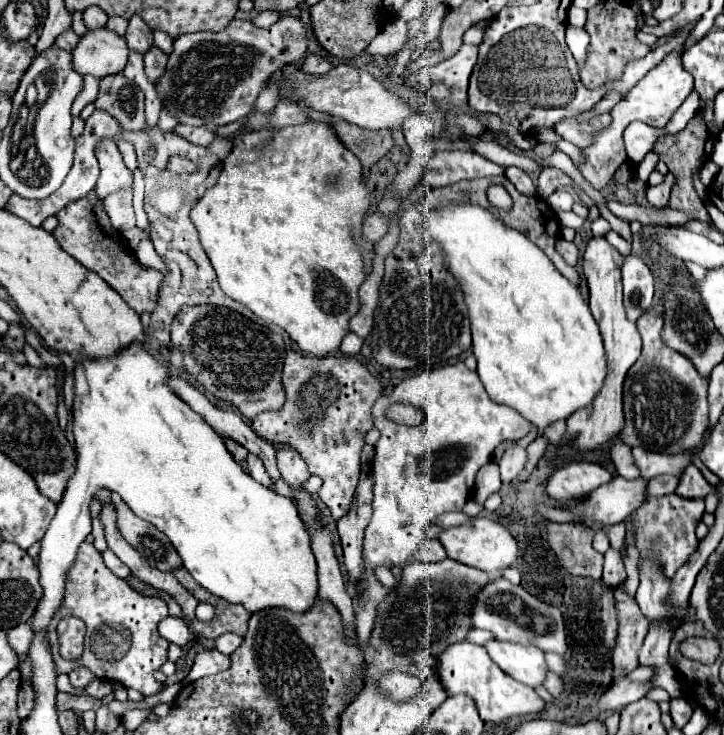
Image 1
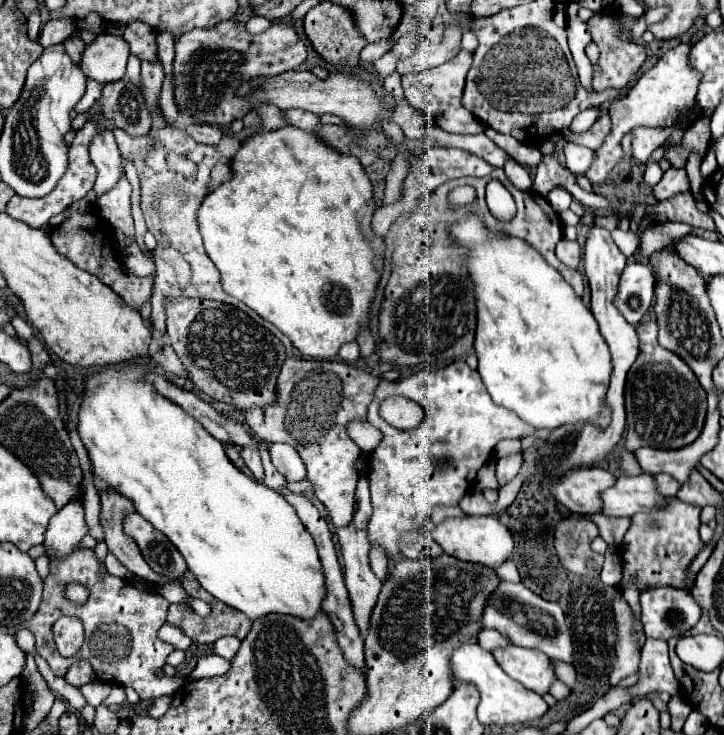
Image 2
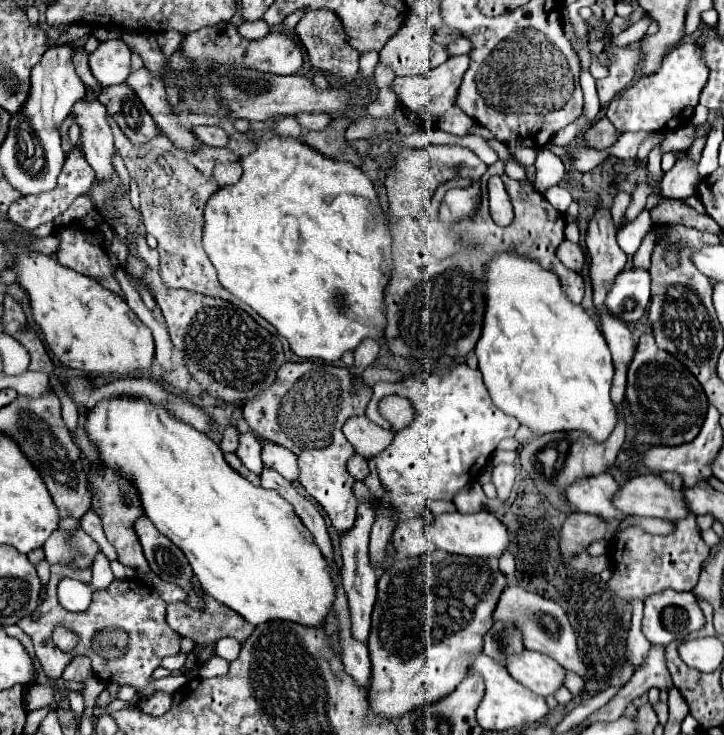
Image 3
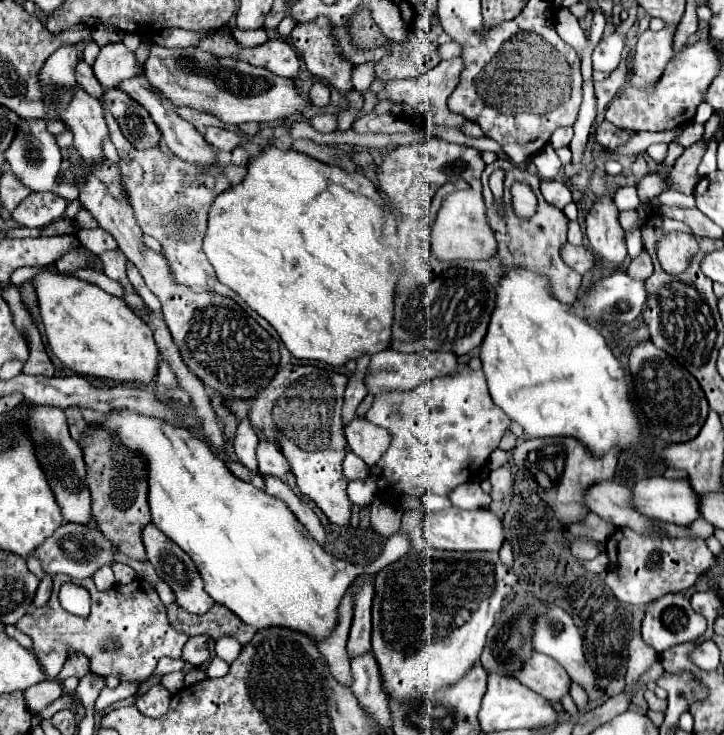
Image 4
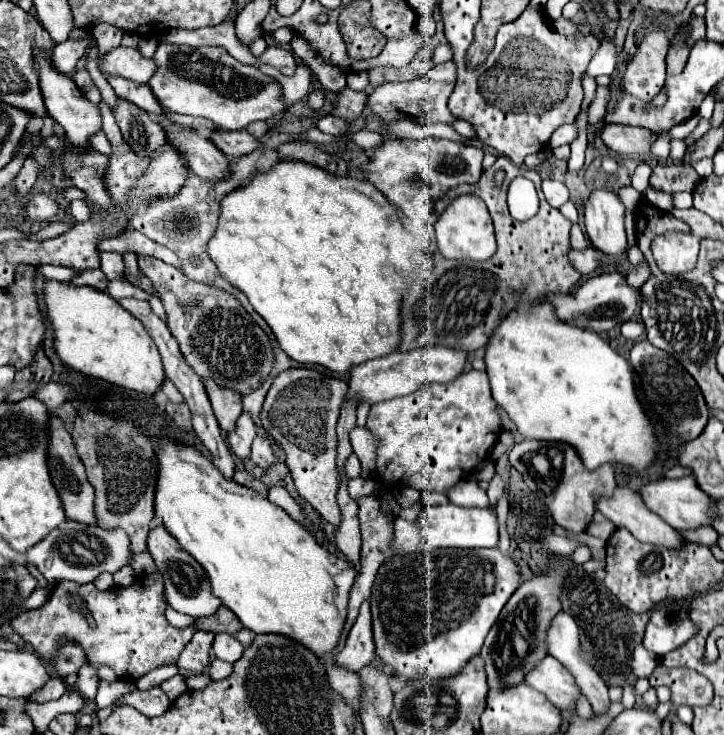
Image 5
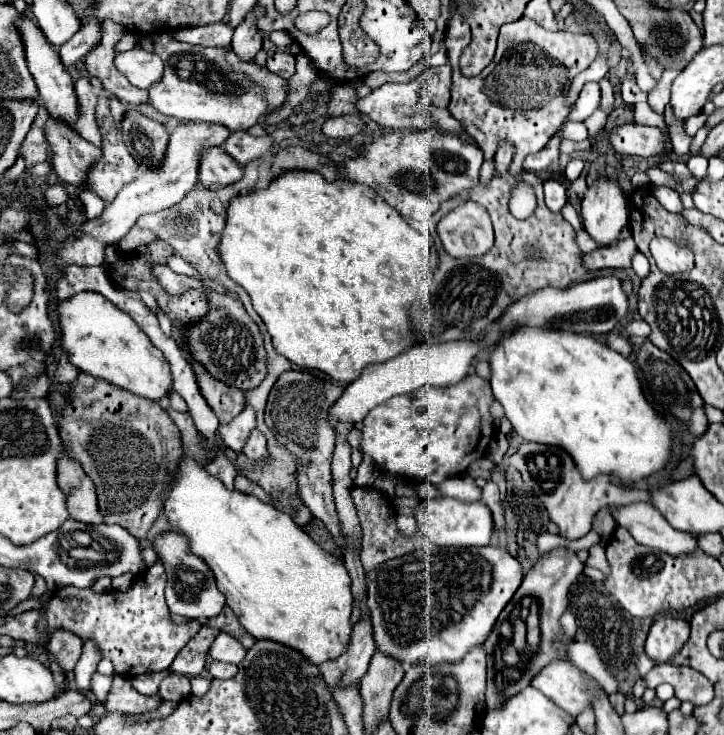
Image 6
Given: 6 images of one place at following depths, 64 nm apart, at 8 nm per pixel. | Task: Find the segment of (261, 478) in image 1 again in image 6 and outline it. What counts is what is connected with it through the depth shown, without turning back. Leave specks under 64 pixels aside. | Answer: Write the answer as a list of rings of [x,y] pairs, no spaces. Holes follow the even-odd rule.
[[[246,404],[246,408],[232,422],[218,428],[218,434],[224,440],[224,444],[238,454],[238,452],[242,452],[244,440],[248,438],[248,432],[254,426],[256,426],[256,412],[252,406]]]

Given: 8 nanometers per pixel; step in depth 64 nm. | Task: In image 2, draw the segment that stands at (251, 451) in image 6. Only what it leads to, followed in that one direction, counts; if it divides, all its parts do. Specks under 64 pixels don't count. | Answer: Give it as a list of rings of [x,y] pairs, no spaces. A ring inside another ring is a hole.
[[[268,444],[270,460],[278,468],[278,472],[288,480],[288,482],[298,482],[304,480],[304,464],[298,456],[298,452],[288,446],[288,444]]]

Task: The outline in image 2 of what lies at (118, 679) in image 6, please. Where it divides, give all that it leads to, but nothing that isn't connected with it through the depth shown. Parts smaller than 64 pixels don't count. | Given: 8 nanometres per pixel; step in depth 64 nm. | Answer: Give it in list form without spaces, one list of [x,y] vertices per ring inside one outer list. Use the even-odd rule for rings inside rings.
[[[164,696],[152,702],[152,706],[148,708],[148,714],[153,718],[160,718],[168,711],[168,708],[170,708],[170,698]]]

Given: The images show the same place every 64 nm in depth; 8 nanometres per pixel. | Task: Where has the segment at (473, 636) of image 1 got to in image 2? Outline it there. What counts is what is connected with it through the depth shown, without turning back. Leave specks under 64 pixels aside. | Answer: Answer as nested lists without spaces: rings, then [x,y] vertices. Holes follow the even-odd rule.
[[[482,630],[482,632],[478,634],[478,644],[480,644],[484,650],[494,652],[496,648],[506,648],[506,646],[510,646],[512,642],[510,642],[506,636],[502,636],[500,632],[496,632],[496,630]]]

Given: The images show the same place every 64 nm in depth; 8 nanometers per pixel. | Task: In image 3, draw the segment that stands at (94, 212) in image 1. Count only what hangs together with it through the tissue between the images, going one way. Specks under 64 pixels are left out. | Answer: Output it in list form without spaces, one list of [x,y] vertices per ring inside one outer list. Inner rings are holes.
[[[58,230],[56,232],[56,236],[60,238],[60,250],[56,252],[58,264],[64,264],[66,268],[70,268],[74,272],[100,278],[100,284],[104,288],[108,288],[112,292],[118,290],[118,294],[122,296],[120,284],[114,278],[114,268],[110,266],[106,248],[92,246],[88,242],[88,234],[90,232]]]

